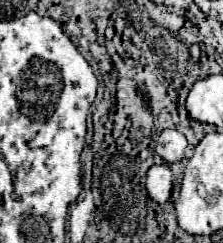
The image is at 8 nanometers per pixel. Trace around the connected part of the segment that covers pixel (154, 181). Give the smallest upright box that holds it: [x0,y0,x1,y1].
[147,165,175,203]

